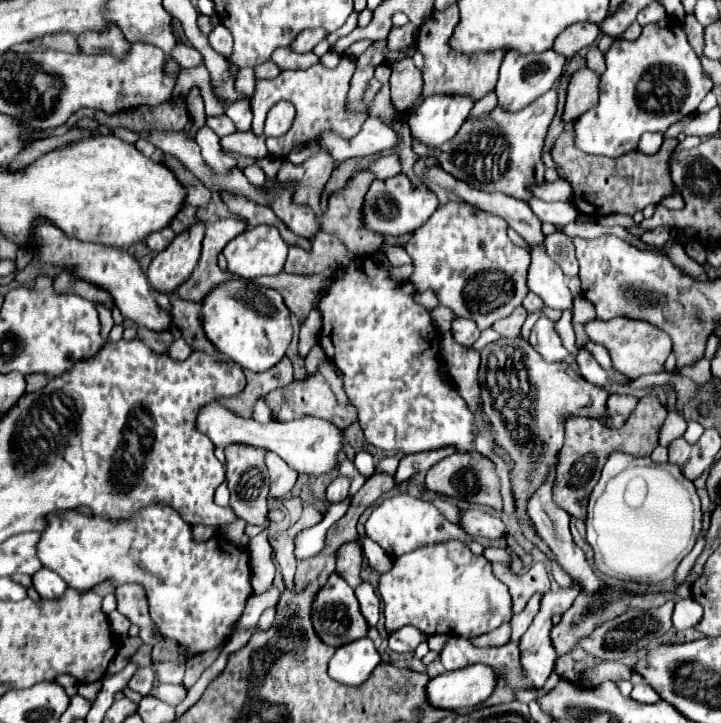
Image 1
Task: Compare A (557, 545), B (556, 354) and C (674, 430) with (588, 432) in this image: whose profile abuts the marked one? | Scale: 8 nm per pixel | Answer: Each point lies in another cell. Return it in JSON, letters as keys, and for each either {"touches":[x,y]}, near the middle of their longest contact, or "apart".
{"A":{"touches":[552,497]},"B":"apart","C":{"touches":[660,428]}}

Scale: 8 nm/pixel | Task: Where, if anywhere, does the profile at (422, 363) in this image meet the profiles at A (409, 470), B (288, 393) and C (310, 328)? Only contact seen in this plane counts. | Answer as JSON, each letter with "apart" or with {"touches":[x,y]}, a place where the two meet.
{"A":{"touches":[431,450]},"B":{"touches":[354,408]},"C":{"touches":[320,323]}}

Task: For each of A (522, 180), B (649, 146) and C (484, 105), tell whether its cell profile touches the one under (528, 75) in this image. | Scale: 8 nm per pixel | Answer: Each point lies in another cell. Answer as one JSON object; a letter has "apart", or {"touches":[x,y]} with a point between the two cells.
{"A":{"touches":[525,106]},"B":"apart","C":{"touches":[496,96]}}

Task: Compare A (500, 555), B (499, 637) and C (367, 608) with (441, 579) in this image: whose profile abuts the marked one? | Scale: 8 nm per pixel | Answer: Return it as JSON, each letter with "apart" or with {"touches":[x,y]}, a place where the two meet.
{"A":{"touches":[486,558]},"B":{"touches":[489,630]},"C":{"touches":[380,602]}}

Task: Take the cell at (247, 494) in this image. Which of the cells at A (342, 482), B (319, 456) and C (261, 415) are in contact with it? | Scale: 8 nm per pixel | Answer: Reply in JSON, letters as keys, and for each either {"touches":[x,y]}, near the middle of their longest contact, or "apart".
{"A":"apart","B":{"touches":[247,445]},"C":"apart"}

